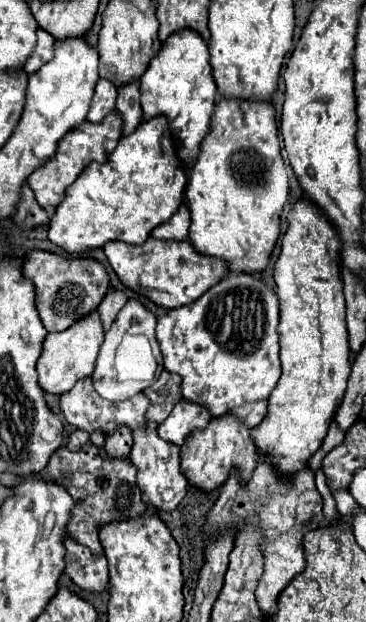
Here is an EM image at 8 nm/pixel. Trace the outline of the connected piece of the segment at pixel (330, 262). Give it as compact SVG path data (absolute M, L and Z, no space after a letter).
M300 198L286 216L286 232L282 238L282 252L274 266L274 280L280 300L280 362L282 376L268 398L268 416L252 430L260 454L270 454L280 472L298 472L306 466L310 456L320 448L328 424L342 402L346 382L350 376L350 346L346 346L346 304L340 280L340 250L342 240L336 226L324 212Z

